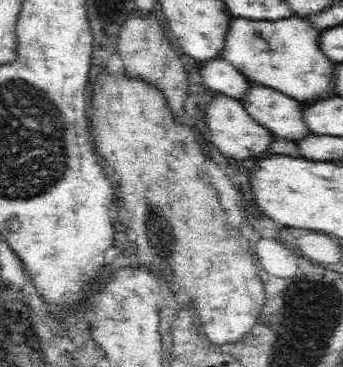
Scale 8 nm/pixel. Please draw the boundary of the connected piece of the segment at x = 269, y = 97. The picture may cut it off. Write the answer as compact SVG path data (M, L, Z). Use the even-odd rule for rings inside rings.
M249 87L240 101L246 107L246 112L250 113L250 117L274 135L290 141L308 135L308 129L302 121L300 103L284 97L280 91L270 87Z

